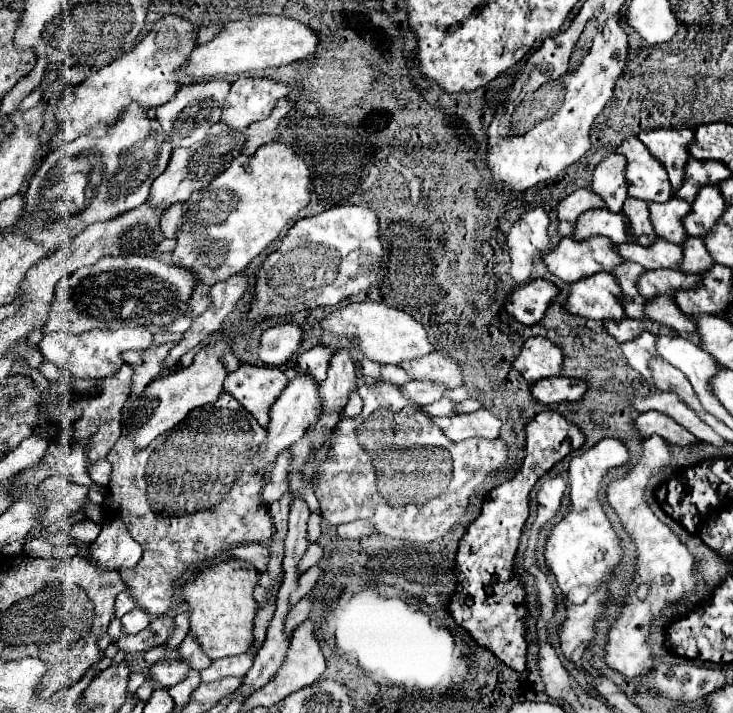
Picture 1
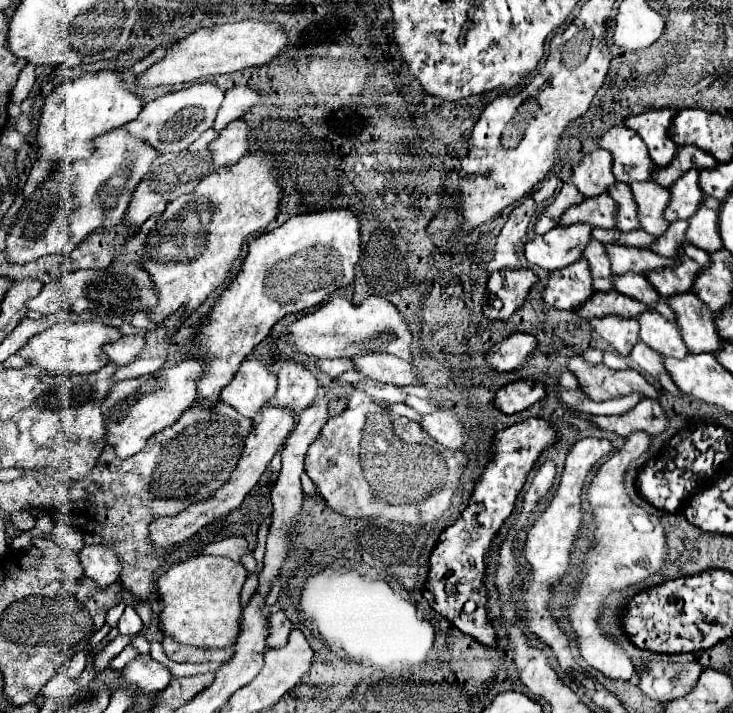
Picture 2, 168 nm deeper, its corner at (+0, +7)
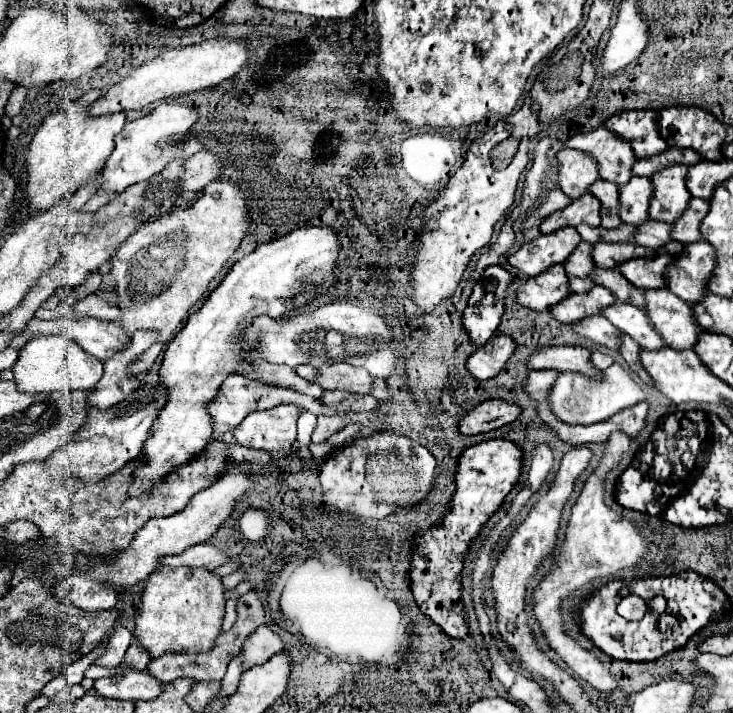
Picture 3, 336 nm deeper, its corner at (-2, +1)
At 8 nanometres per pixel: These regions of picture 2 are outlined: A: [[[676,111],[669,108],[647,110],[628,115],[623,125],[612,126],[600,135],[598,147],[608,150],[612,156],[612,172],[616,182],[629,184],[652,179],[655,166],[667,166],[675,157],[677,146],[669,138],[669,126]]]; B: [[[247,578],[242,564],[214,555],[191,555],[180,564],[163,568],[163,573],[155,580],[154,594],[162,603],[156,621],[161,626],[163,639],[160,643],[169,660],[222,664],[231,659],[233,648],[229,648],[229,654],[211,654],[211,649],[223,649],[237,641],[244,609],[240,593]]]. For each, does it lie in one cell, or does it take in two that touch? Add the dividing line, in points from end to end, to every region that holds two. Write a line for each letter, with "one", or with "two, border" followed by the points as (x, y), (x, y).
A: two, border (623, 125), (632, 129), (638, 135), (646, 146), (647, 155), (656, 165)
B: two, border (163, 637), (173, 637), (180, 643), (210, 649)

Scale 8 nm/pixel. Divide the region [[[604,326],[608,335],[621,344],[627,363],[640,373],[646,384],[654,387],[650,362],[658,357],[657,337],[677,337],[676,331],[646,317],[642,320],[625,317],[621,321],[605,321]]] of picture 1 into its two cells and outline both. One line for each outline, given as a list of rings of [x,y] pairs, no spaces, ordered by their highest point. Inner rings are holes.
[[[646,317],[642,320],[623,318],[621,321],[605,321],[605,330],[608,335],[616,339],[618,343],[623,344],[626,341],[634,341],[643,332],[649,332],[656,337],[677,337],[678,334],[670,327],[665,327],[657,322],[650,321]]]
[[[643,332],[634,341],[626,341],[626,343],[621,344],[627,363],[632,369],[640,373],[646,384],[652,387],[654,387],[654,381],[652,379],[650,362],[651,359],[658,357],[656,342],[657,337],[655,335]]]

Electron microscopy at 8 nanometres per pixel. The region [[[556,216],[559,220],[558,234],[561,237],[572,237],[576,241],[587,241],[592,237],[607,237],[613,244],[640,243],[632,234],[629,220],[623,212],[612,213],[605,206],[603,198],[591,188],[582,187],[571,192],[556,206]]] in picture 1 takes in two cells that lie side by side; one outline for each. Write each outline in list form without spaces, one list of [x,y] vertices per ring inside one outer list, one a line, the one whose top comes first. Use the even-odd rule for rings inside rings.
[[[582,187],[571,192],[556,206],[559,236],[572,237],[579,216],[592,209],[605,208],[603,198],[593,192],[591,188]]]
[[[607,208],[592,209],[579,216],[572,238],[587,241],[597,236],[607,237],[613,244],[640,243],[632,234],[626,215],[612,213]]]

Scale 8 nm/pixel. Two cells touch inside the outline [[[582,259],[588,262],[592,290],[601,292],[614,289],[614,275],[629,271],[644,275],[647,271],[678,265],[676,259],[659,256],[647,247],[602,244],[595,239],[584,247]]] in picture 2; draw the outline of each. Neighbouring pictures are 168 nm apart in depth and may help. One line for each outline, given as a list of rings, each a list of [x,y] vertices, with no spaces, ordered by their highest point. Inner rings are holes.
[[[590,239],[590,242],[584,247],[582,259],[588,262],[592,278],[592,290],[607,292],[614,289],[612,285],[614,275],[604,244],[595,239]]]
[[[604,244],[613,275],[636,272],[644,275],[647,271],[678,265],[676,259],[659,256],[647,247],[619,244]]]

